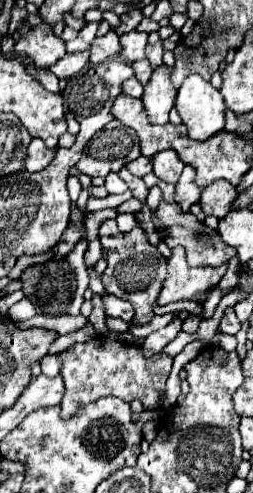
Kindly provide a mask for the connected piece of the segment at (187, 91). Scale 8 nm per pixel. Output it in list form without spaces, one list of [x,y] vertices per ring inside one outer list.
[[[199,74],[185,78],[177,92],[175,108],[187,126],[191,140],[207,140],[223,130],[225,126],[225,100]]]

